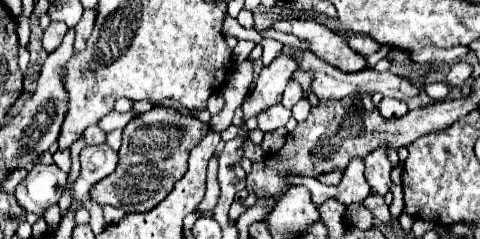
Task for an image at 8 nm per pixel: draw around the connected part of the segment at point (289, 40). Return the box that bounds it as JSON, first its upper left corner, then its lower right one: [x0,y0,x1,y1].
[264,29,310,51]

